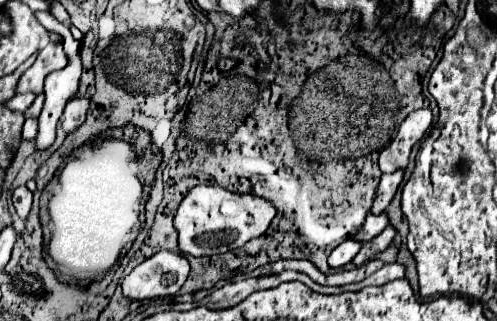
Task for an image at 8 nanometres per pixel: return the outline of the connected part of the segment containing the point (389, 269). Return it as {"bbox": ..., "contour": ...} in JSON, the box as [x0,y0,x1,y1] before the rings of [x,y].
{"bbox":[349,264,405,292],"contour":[[[385,264],[381,270],[377,270],[375,274],[371,274],[367,280],[359,282],[359,284],[349,284],[349,290],[351,292],[357,292],[365,286],[381,286],[381,284],[387,284],[391,280],[397,280],[397,278],[403,278],[405,276],[405,266],[401,264]]]}

